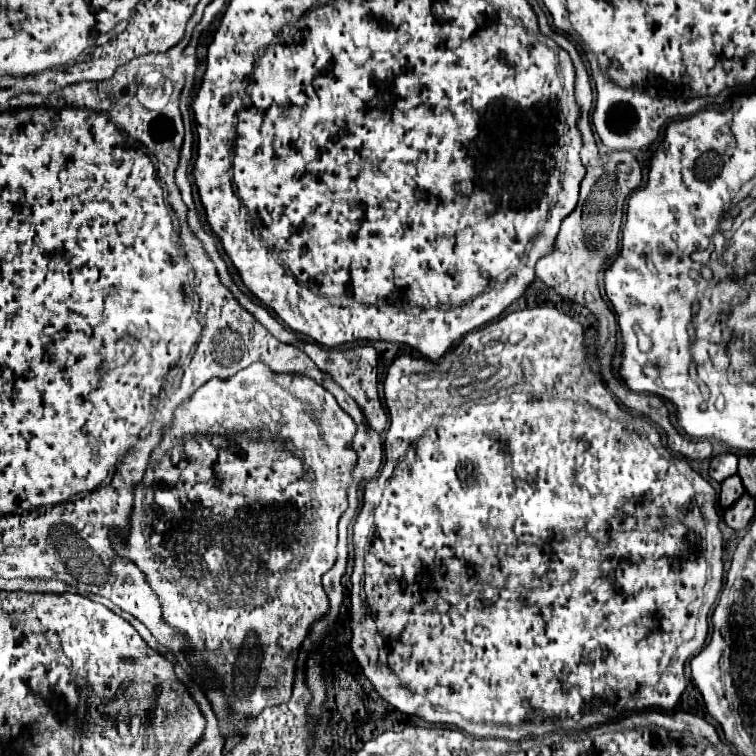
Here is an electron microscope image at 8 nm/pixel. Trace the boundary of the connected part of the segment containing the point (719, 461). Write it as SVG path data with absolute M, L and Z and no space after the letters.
M721 453L721 455L717 455L717 457L711 459L709 475L717 483L725 481L727 477L731 477L735 473L737 473L737 455L735 453Z

